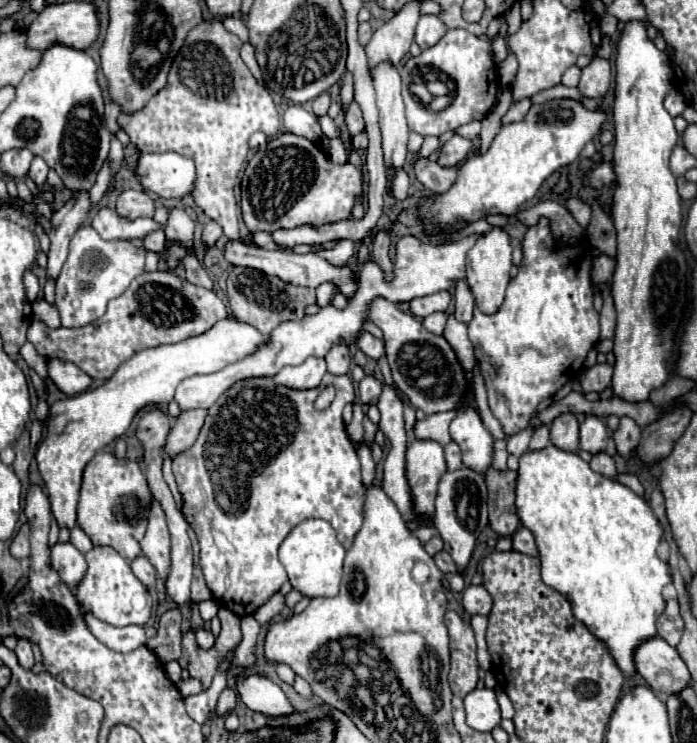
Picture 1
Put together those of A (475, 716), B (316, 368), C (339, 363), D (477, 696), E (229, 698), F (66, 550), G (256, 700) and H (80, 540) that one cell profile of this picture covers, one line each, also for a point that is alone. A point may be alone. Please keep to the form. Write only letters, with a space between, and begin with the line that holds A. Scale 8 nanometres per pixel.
A D
B
C
E
F
G
H

